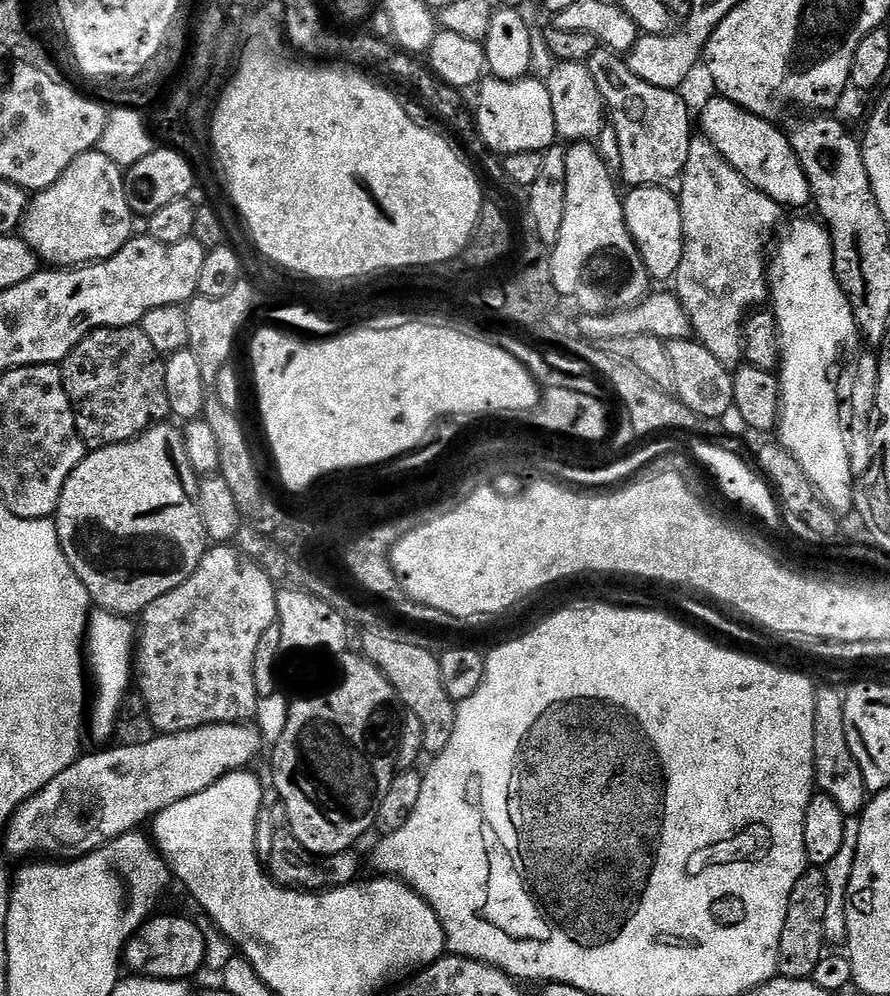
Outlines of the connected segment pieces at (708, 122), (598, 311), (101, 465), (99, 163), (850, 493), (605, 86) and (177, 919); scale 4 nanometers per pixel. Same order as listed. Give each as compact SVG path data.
M716 94L713 100L708 100L698 112L699 131L707 137L710 143L762 194L774 198L785 209L800 208L811 201L812 191L808 185L806 174L790 146L787 135L775 127L773 121L763 120L752 112L747 112L742 106L730 102L726 97Z
M576 142L566 154L566 214L562 218L562 231L558 242L551 245L550 263L554 274L554 286L561 297L573 300L581 313L590 316L608 316L612 312L625 312L634 308L649 295L650 277L642 262L642 254L626 226L624 201L616 193L617 177L613 169L600 157L600 150L592 142Z
M172 422L155 424L141 436L135 436L133 440L89 451L83 462L74 470L74 474L70 474L70 478L66 478L66 486L62 486L62 498L58 502L54 517L54 523L58 530L58 542L70 562L74 574L78 574L82 586L86 586L93 605L101 612L129 618L139 617L140 613L146 610L146 606L150 606L150 602L154 602L154 598L162 598L166 594L170 594L170 590L182 586L182 582L186 582L186 578L190 578L190 574L196 572L198 562L202 562L205 552L210 547L200 507L196 501L196 495L200 489L198 477L190 466L190 458L186 458L186 442L183 431L175 426L177 427Z
M98 150L74 158L54 186L31 197L22 225L24 240L53 269L109 260L134 236L134 213L128 205L124 178L121 168Z
M819 219L796 220L788 228L788 233L780 240L780 245L771 253L768 265L768 282L770 285L770 311L776 316L778 330L780 331L778 343L780 345L780 358L778 361L778 379L780 381L780 418L778 421L778 442L792 457L802 466L806 478L810 478L812 485L816 487L817 494L823 498L825 505L831 508L833 513L851 513L854 508L854 477L850 470L850 454L846 454L846 437L842 435L842 418L840 417L841 393L836 392L836 384L832 381L832 371L836 368L836 363L843 358L847 352L852 352L856 348L856 343L861 343L862 337L856 327L856 319L852 313L850 302L834 274L834 258L832 257L832 240L828 236L828 230Z
M601 46L586 62L590 74L594 74L594 82L598 82L598 90L604 99L605 109L611 123L616 125L620 162L619 175L632 188L666 188L676 190L680 187L680 179L686 166L686 154L690 154L690 142L694 135L694 116L688 113L688 104L680 97L679 91L670 88L650 86L650 82L642 82L638 74L628 68L627 59Z
M155 915L125 945L124 964L131 973L156 980L188 980L206 961L206 934L182 916Z

